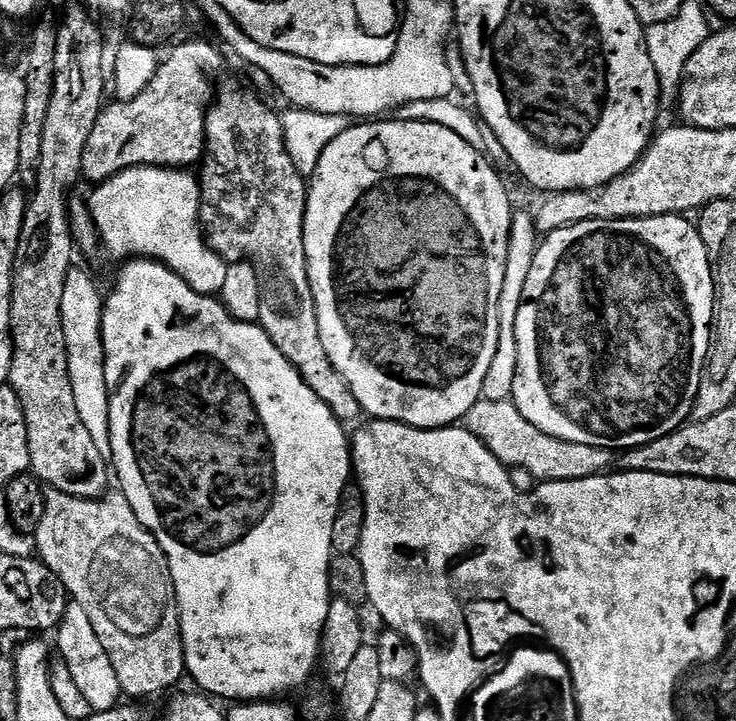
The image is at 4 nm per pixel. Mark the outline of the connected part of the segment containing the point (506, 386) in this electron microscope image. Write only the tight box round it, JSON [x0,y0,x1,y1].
[480,211,538,402]

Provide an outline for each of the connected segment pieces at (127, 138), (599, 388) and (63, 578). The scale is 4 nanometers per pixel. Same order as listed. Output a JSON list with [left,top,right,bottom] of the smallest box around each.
[[82,40,226,185],[514,214,718,450],[34,492,186,697]]

